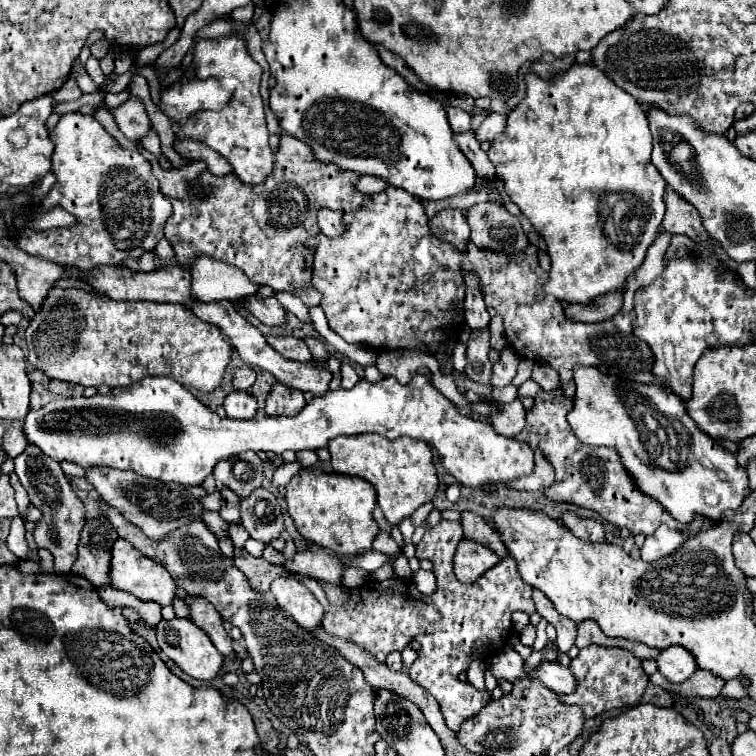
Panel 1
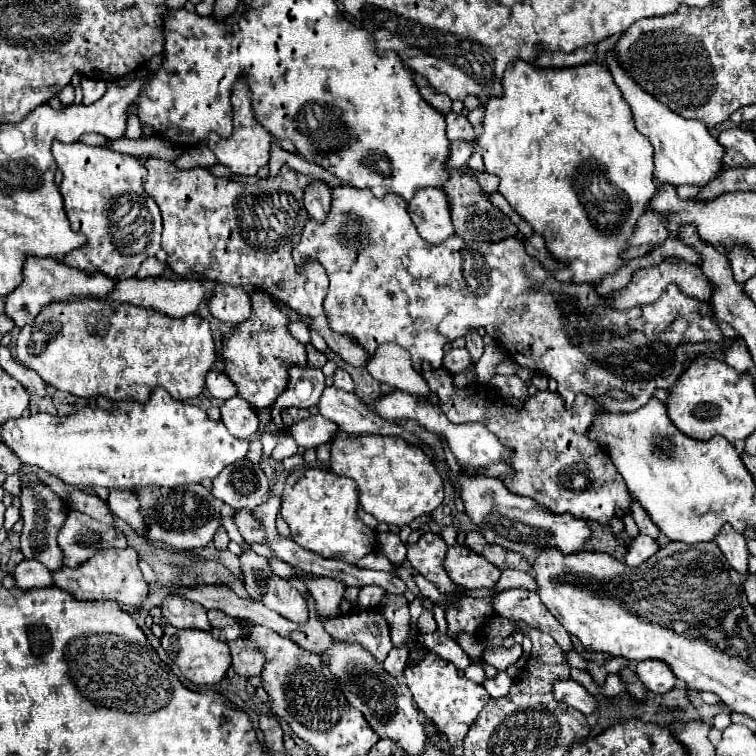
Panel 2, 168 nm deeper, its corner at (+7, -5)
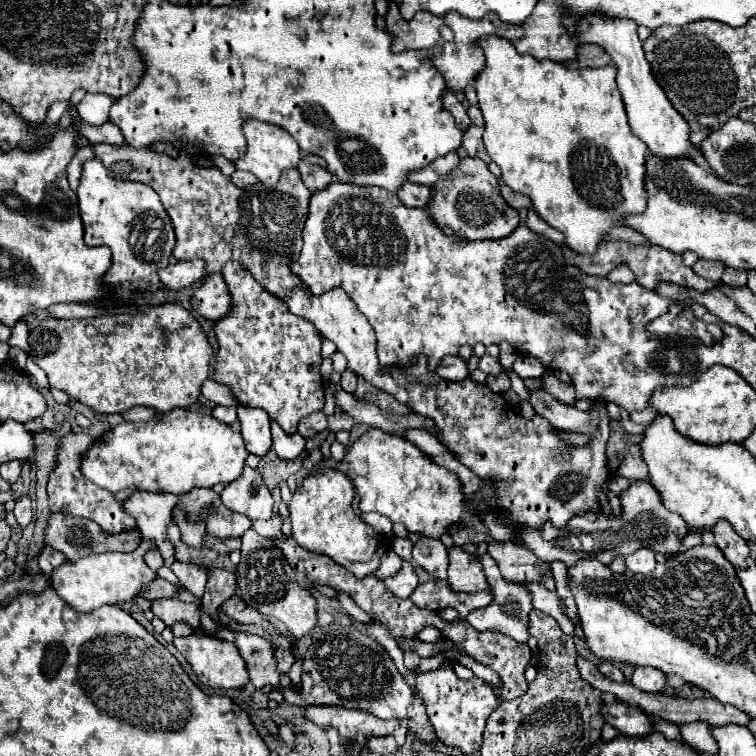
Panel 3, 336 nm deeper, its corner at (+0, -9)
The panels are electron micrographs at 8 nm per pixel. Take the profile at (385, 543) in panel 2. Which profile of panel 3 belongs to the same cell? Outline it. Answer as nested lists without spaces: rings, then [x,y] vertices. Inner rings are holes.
[[[404,560],[398,574],[385,578],[384,583],[389,592],[402,599],[409,598],[419,584],[413,566],[410,562]]]

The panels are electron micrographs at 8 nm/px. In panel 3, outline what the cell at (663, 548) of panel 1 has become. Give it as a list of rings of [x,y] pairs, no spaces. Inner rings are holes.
[[[640,548],[634,554],[626,556],[626,568],[634,574],[650,574],[654,566],[656,566],[656,560],[650,548]]]

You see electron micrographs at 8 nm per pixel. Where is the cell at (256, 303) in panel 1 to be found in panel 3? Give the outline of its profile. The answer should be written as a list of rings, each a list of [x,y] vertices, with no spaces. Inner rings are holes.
[[[222,274],[204,276],[204,284],[192,296],[192,308],[208,320],[218,320],[228,314],[230,298]]]

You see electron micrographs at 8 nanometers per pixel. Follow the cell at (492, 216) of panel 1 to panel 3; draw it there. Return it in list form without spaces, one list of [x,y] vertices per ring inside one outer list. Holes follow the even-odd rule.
[[[462,158],[460,166],[452,170],[448,178],[440,178],[432,186],[432,202],[428,204],[430,218],[440,228],[450,228],[458,238],[464,240],[486,240],[504,238],[520,224],[520,214],[500,198],[498,178],[488,170],[486,162],[478,158]]]

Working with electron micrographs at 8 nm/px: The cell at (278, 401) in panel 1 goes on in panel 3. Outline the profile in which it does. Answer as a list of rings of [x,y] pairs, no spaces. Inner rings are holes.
[[[314,412],[310,414],[308,418],[302,418],[300,424],[298,424],[298,432],[304,436],[304,438],[312,438],[316,434],[320,434],[322,430],[326,430],[326,416],[324,412]]]

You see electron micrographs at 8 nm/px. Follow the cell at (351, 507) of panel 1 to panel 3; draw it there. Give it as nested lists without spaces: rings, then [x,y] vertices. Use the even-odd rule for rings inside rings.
[[[324,470],[304,478],[290,500],[292,536],[302,548],[326,554],[356,578],[364,578],[378,570],[380,558],[386,552],[386,544],[370,524],[356,516],[352,510],[352,498],[354,484],[340,470]]]

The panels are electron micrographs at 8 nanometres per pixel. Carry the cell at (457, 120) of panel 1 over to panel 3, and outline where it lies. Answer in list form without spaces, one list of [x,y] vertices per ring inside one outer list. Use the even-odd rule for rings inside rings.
[[[470,126],[470,128],[464,132],[462,146],[466,148],[468,156],[472,156],[472,158],[480,158],[480,160],[484,160],[486,164],[490,164],[490,156],[488,156],[486,150],[484,150],[482,134],[484,134],[484,130],[482,130],[480,126]]]

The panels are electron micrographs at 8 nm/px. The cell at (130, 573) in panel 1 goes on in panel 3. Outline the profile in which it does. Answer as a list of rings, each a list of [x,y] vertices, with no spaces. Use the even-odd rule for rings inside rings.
[[[140,544],[130,554],[120,554],[120,552],[116,552],[116,554],[110,554],[110,552],[108,554],[90,554],[90,556],[76,560],[76,562],[64,562],[50,576],[52,588],[78,612],[92,612],[92,610],[100,608],[102,604],[116,604],[116,602],[132,600],[144,584],[158,578],[158,574],[152,572],[144,562],[144,554],[148,548],[150,546]]]

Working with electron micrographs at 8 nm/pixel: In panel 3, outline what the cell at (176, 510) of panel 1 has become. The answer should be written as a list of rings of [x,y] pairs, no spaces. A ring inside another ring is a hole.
[[[206,488],[190,490],[180,496],[178,506],[184,508],[192,520],[204,522],[208,528],[208,534],[220,540],[230,536],[240,538],[252,526],[250,518],[228,510],[222,504],[220,494],[216,494],[214,490],[206,490]]]

